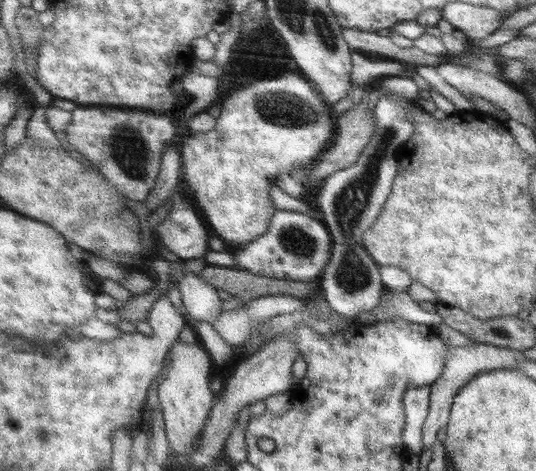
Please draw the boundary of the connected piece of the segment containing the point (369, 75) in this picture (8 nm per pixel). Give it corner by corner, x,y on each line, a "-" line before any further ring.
351,51
351,61
353,64
350,73
351,86
361,86
372,84
378,76
397,76
404,74
408,64
392,60
370,60
361,51

